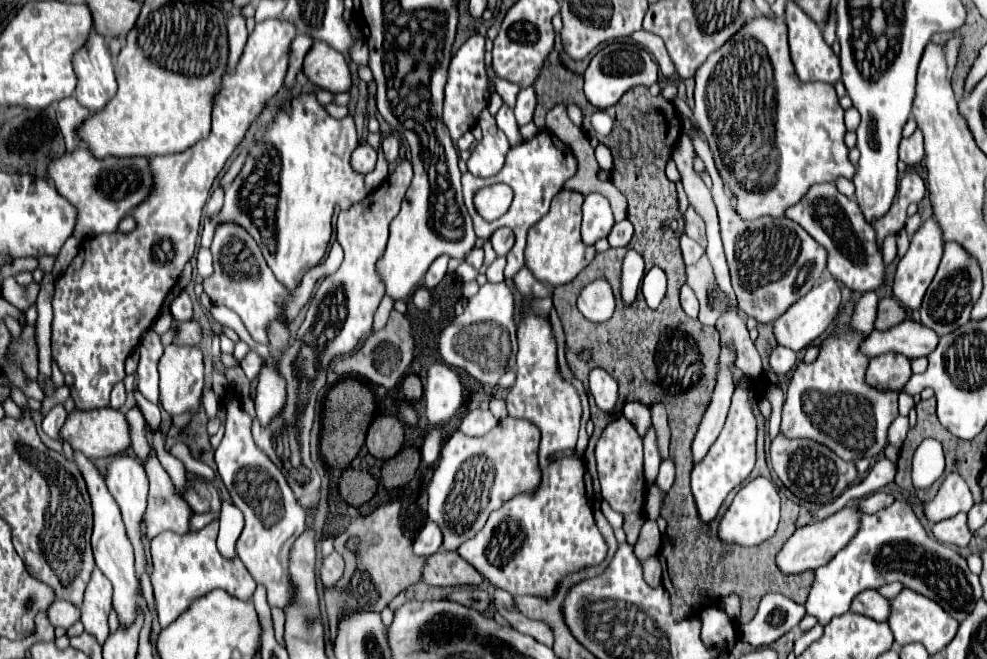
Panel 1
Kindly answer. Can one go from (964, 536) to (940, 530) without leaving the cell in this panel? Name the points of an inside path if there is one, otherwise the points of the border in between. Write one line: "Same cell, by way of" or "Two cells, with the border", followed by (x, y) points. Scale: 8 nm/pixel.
Same cell, by way of (952, 531)

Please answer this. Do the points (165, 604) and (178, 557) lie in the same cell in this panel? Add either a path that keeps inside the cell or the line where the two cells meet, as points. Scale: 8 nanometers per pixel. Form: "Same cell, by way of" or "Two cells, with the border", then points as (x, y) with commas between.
Same cell, by way of (164, 603)

